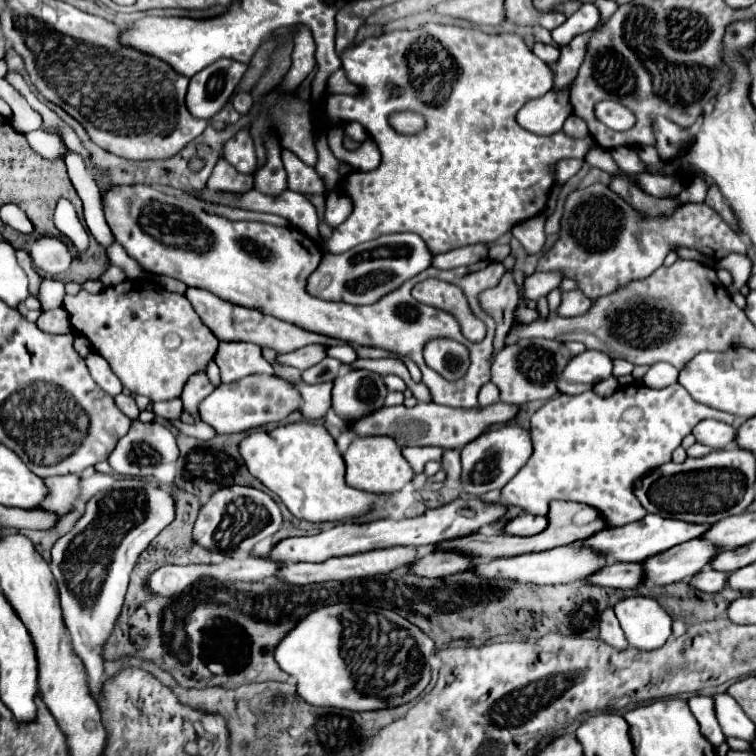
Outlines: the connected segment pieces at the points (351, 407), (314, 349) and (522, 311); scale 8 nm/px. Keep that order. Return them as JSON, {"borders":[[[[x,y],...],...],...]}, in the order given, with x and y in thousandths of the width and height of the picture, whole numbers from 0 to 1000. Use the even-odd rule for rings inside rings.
{"borders":[[[[464,488],[440,504],[440,541],[454,560],[504,541],[509,522],[512,512],[507,499],[485,488]]],[[[403,456],[398,462],[393,462],[390,467],[377,467],[377,470],[369,470],[366,475],[372,480],[380,480],[380,483],[388,483],[398,491],[419,483],[422,478],[427,478],[433,472],[433,456]]],[[[684,405],[679,413],[680,425],[685,427],[701,427],[713,422],[709,410],[694,405]]]]}

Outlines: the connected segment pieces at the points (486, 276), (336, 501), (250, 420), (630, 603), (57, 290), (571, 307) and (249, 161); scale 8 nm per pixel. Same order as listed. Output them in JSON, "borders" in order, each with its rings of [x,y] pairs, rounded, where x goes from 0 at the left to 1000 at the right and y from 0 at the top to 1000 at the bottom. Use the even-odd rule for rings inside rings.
{"borders":[[[[152,245],[149,250],[142,253],[136,274],[139,274],[139,290],[142,290],[144,300],[147,300],[147,308],[152,311],[152,316],[165,327],[165,332],[192,358],[200,358],[205,364],[221,364],[221,366],[237,369],[247,380],[274,382],[274,385],[284,388],[287,393],[303,398],[308,403],[343,409],[343,411],[348,411],[353,417],[361,417],[361,419],[366,419],[372,425],[388,427],[388,430],[393,430],[393,433],[398,433],[403,438],[411,438],[411,440],[425,440],[425,443],[440,446],[446,451],[472,454],[472,456],[483,456],[483,459],[499,459],[499,462],[509,462],[515,467],[541,472],[557,488],[557,505],[567,512],[573,533],[602,538],[602,541],[634,541],[634,515],[649,501],[647,472],[652,467],[652,446],[655,446],[652,419],[644,417],[636,409],[634,390],[639,385],[644,385],[647,380],[660,377],[660,372],[665,366],[665,351],[663,348],[642,343],[642,345],[628,348],[623,353],[604,353],[604,356],[594,356],[594,358],[567,353],[567,356],[557,358],[554,364],[549,364],[546,369],[536,372],[530,380],[525,380],[517,388],[507,390],[501,398],[496,398],[491,403],[464,403],[464,401],[454,401],[454,398],[427,398],[427,396],[406,388],[406,369],[419,356],[419,351],[425,348],[425,329],[419,327],[419,321],[414,321],[411,316],[403,316],[403,311],[398,306],[388,303],[388,300],[364,300],[364,298],[353,298],[353,295],[345,295],[345,292],[303,292],[303,290],[298,290],[292,284],[279,284],[279,282],[266,279],[263,274],[258,274],[255,266],[218,258],[218,255],[213,255],[210,250],[205,250],[200,245]],[[565,366],[578,366],[578,369],[594,372],[599,377],[607,377],[612,382],[612,388],[618,390],[620,403],[626,406],[626,414],[631,414],[631,419],[636,419],[642,425],[644,446],[631,456],[634,467],[623,467],[623,451],[610,443],[610,435],[604,433],[604,425],[594,414],[581,411],[575,406],[565,406],[565,403],[552,401],[546,396],[544,380],[552,372],[560,372]],[[573,446],[599,446],[599,448],[610,451],[620,462],[620,467],[623,467],[620,491],[623,492],[618,492],[618,503],[607,503],[602,504],[602,507],[589,504],[581,493],[567,488],[562,478],[560,478],[560,456],[562,456],[562,451],[567,451]]],[[[388,560],[369,565],[358,573],[332,573],[319,583],[319,602],[329,615],[335,631],[356,644],[377,671],[393,684],[414,692],[433,689],[464,689],[467,684],[485,681],[499,663],[512,663],[517,655],[488,652],[456,639],[454,604],[443,589],[443,581],[422,560]]],[[[329,496],[319,504],[292,507],[266,536],[266,557],[284,565],[287,573],[319,573],[340,567],[356,560],[369,560],[393,544],[398,536],[398,520],[390,507],[366,496]]],[[[837,790],[813,800],[813,813],[835,856],[864,861],[888,843],[888,816],[858,790]]],[[[78,369],[70,372],[57,372],[54,382],[52,382],[52,393],[65,393],[70,390],[70,409],[83,403],[83,393],[86,393],[86,374]]],[[[769,384],[745,386],[742,390],[742,403],[735,410],[735,417],[741,419],[758,419],[769,417],[779,409],[782,398],[769,388]]],[[[319,171],[296,194],[295,206],[316,229],[335,229],[340,224],[337,194],[329,172]]]]}

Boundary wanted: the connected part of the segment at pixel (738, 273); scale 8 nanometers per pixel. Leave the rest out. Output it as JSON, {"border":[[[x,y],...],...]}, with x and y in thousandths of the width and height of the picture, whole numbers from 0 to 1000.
{"border":[[[967,335],[964,340],[956,340],[954,345],[946,345],[946,353],[962,356],[970,364],[970,377],[964,380],[964,388],[970,390],[972,385],[978,385],[983,380],[983,374],[991,369],[993,356],[996,356],[996,345],[988,335]]]}

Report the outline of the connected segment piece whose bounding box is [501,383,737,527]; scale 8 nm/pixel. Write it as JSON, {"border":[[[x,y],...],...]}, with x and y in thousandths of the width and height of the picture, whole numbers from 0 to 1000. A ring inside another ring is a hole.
{"border":[[[843,507],[816,515],[808,525],[792,525],[784,517],[774,517],[766,522],[745,520],[737,528],[726,528],[713,544],[705,546],[705,602],[697,615],[689,618],[689,623],[673,636],[673,642],[663,647],[663,660],[665,665],[681,668],[702,681],[724,681],[726,665],[731,660],[742,660],[787,671],[803,697],[845,689],[856,679],[837,652],[837,639],[856,623],[885,612],[888,599],[901,589],[901,581],[911,575],[917,565],[930,554],[948,554],[964,562],[975,562],[975,554],[970,549],[917,530],[898,507],[890,507],[877,515],[858,515]]]}

